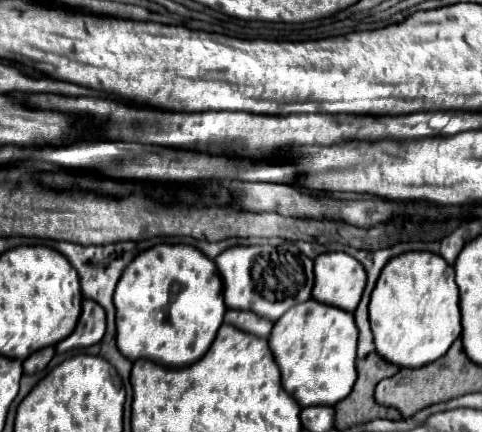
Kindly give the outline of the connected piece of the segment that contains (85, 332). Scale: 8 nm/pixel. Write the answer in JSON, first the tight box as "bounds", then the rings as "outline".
{"bounds":[55,298,105,352],"outline":[[[85,298],[77,328],[73,330],[71,336],[61,340],[55,348],[57,348],[57,352],[87,348],[87,346],[101,342],[103,334],[105,334],[105,310],[97,302]]]}

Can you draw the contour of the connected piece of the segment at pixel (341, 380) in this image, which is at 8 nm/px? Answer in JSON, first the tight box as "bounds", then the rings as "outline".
{"bounds":[269,300,357,406],"outline":[[[317,300],[303,302],[287,310],[273,328],[269,338],[271,352],[281,370],[283,388],[305,406],[333,406],[343,400],[357,380],[357,336],[355,318],[351,312],[321,304]]]}

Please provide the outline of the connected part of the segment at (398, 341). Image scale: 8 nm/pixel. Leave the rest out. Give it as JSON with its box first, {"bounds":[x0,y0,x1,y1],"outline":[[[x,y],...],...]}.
{"bounds":[369,252,461,368],"outline":[[[405,252],[397,258],[391,258],[381,270],[377,286],[371,294],[369,320],[375,336],[377,354],[381,354],[385,360],[403,368],[421,368],[435,362],[451,348],[451,344],[461,334],[459,286],[455,284],[453,266],[433,252]]]}

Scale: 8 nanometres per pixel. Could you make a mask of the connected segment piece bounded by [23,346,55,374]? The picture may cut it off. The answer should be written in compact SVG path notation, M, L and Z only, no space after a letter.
M47 346L47 348L43 348L43 350L35 352L35 354L31 354L31 356L23 362L25 374L33 374L33 372L43 370L43 368L49 364L49 360L53 358L53 354L55 354L55 348L53 348L53 346Z

